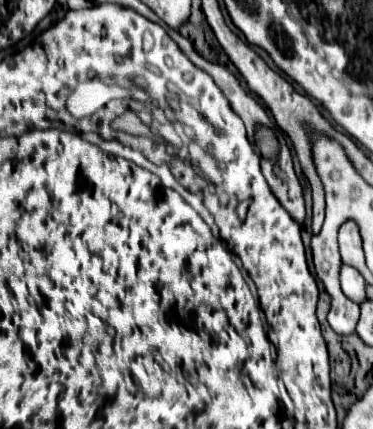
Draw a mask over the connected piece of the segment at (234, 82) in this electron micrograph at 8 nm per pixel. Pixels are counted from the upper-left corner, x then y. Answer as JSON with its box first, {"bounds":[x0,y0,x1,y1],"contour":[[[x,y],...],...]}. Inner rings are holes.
{"bounds":[194,53,276,143],"contour":[[[196,53],[196,57],[194,57],[194,65],[204,69],[214,79],[214,83],[222,89],[222,93],[226,95],[230,107],[244,121],[246,131],[248,131],[248,139],[252,143],[254,143],[254,129],[256,129],[256,125],[266,125],[270,129],[276,129],[272,119],[268,117],[266,109],[240,85],[240,81],[226,67],[222,67],[218,63],[206,61],[200,53]]]}

